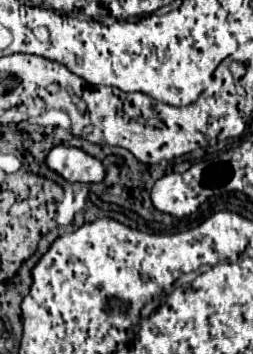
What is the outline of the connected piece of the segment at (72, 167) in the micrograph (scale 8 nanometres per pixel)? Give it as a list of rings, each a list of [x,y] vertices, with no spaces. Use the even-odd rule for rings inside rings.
[[[58,145],[46,157],[50,169],[60,173],[66,181],[80,183],[100,183],[106,177],[106,167],[100,159],[88,155],[78,147]]]

